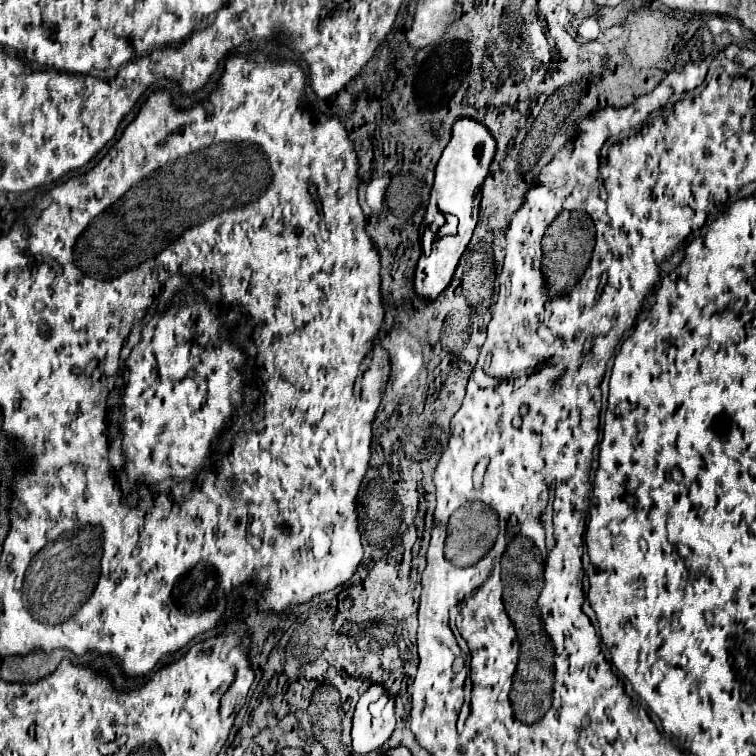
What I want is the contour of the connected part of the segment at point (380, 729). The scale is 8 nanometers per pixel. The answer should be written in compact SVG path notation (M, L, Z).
M371 684L355 708L353 750L359 754L379 750L393 734L395 724L395 700L383 684Z

